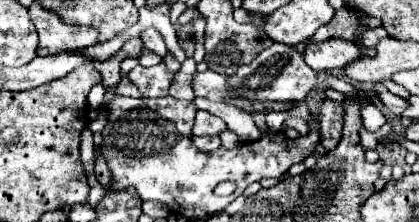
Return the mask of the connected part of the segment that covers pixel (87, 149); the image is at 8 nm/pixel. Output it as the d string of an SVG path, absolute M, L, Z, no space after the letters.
M90 130L82 132L82 142L80 142L79 149L81 161L88 176L94 171L94 144L92 144L92 132Z

